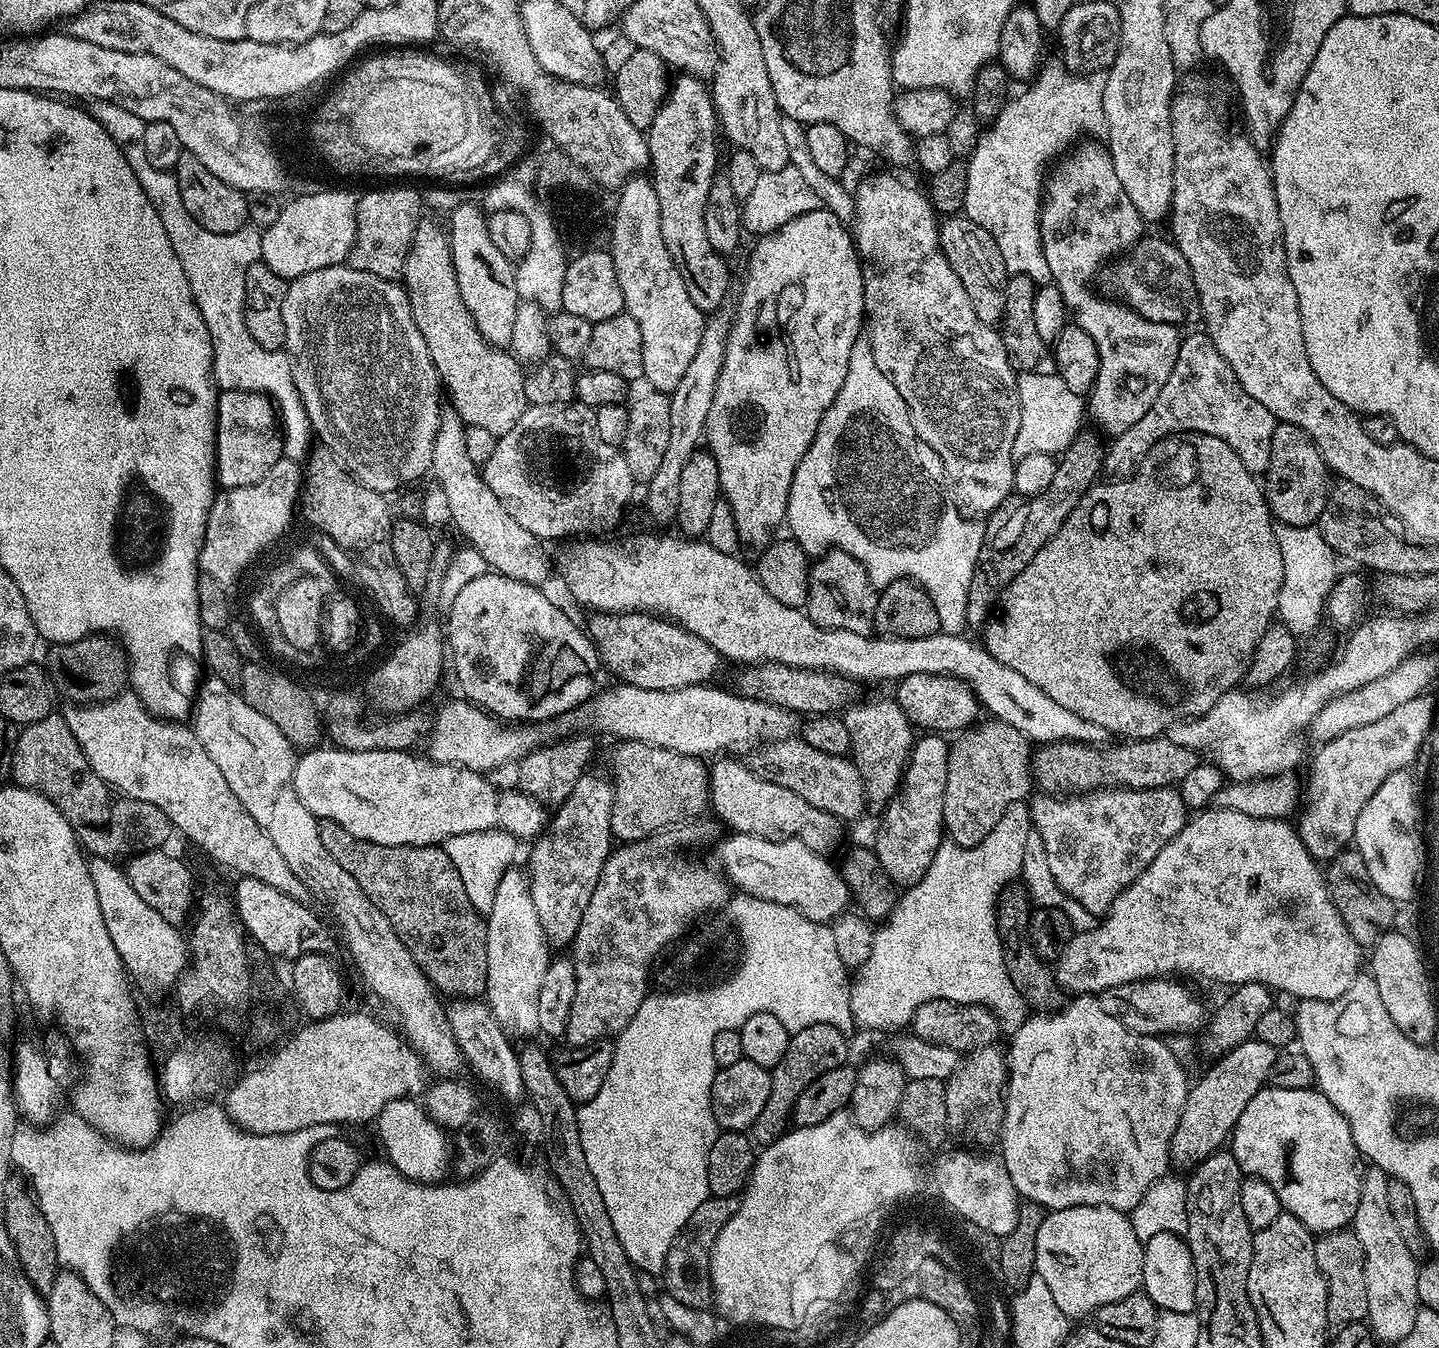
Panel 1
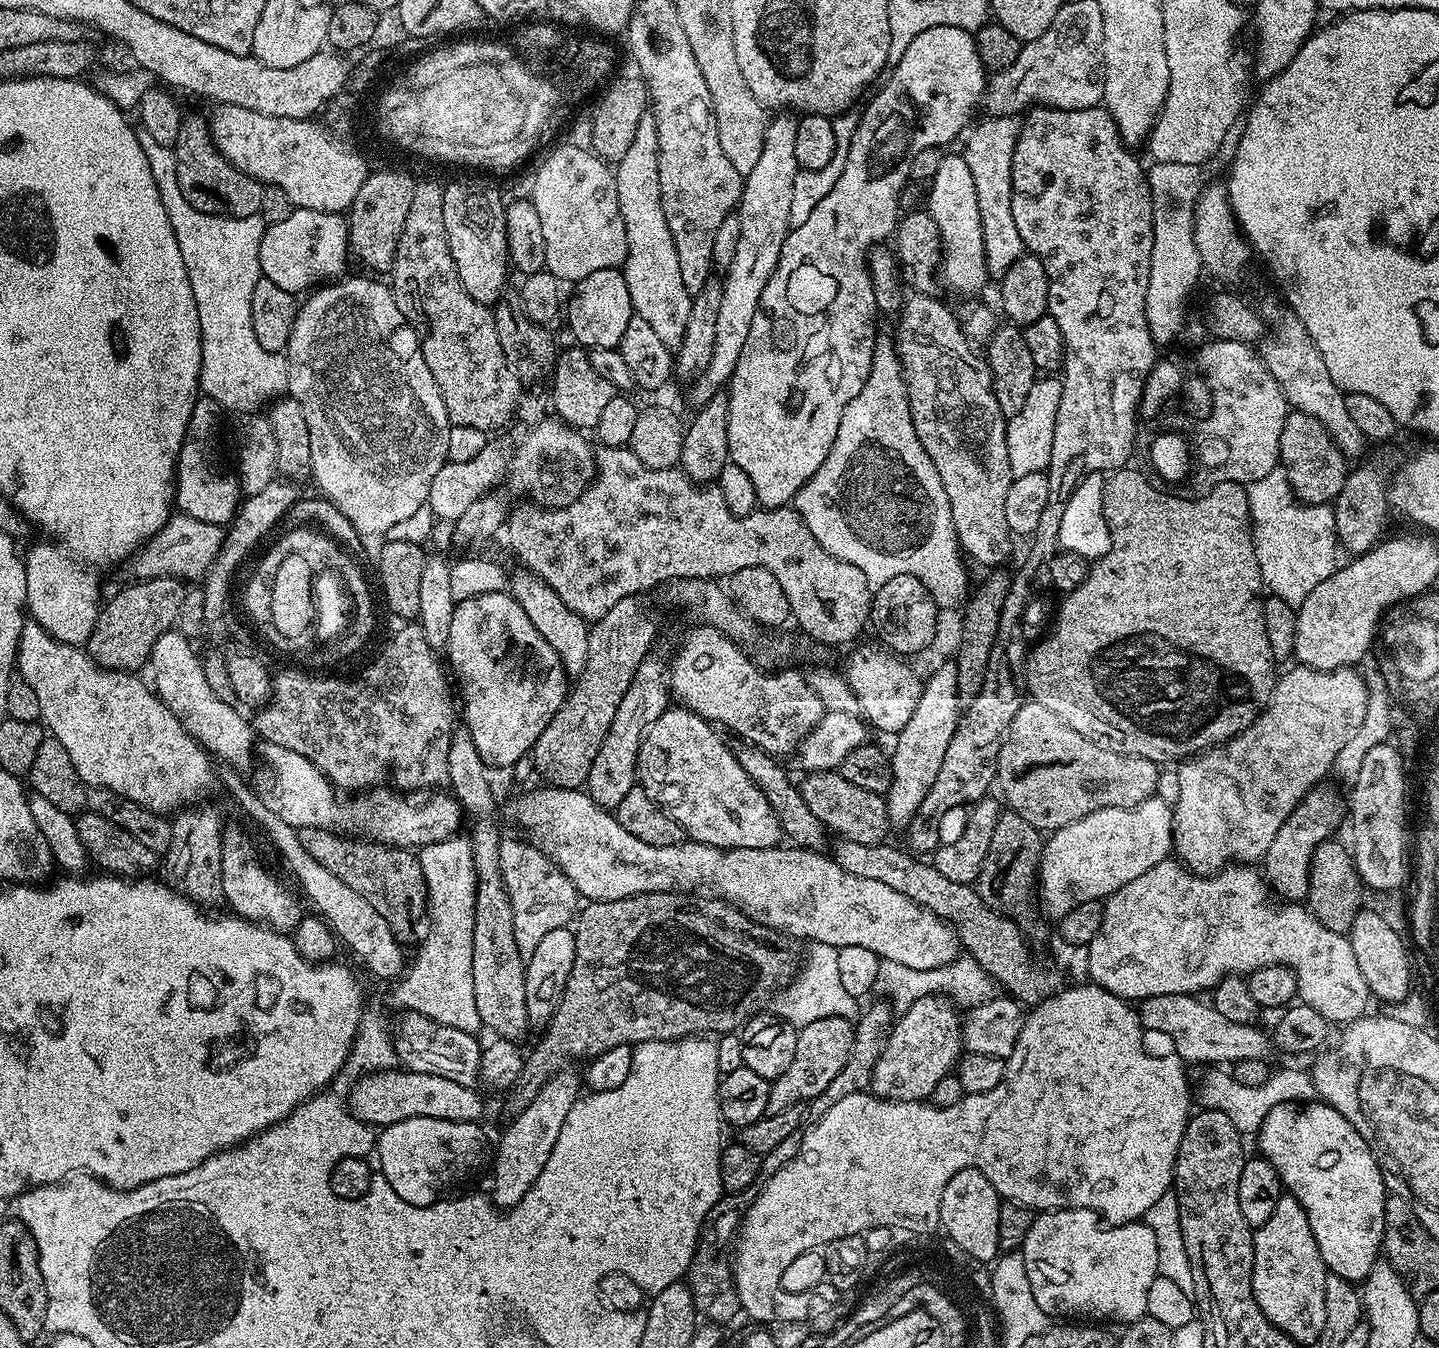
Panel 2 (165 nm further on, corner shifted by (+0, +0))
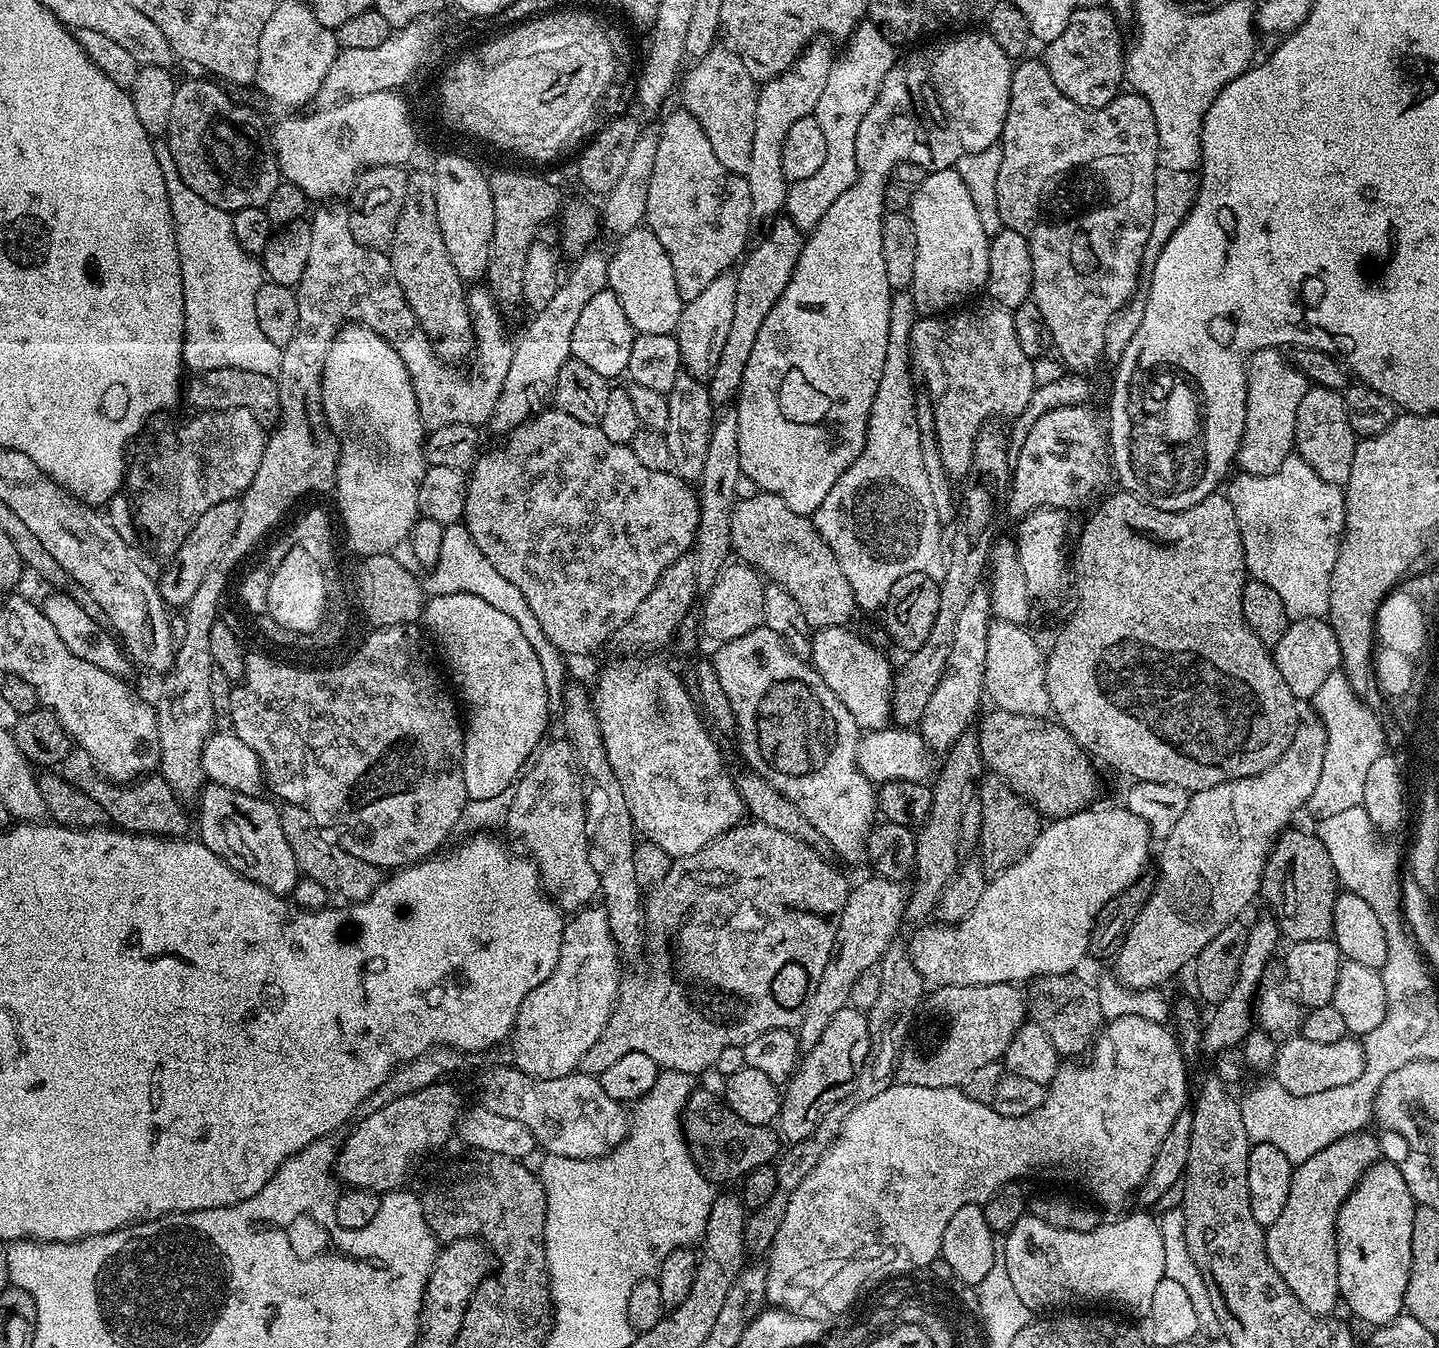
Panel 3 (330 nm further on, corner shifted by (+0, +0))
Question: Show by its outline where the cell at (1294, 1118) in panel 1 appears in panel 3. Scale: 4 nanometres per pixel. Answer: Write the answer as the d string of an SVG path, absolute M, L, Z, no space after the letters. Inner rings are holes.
M1377 1159L1376 1163L1370 1165L1361 1174L1360 1181L1354 1186L1354 1190L1342 1202L1342 1206L1336 1211L1336 1253L1338 1254L1338 1286L1340 1287L1340 1300L1348 1303L1348 1308L1360 1320L1365 1320L1368 1326L1379 1326L1388 1320L1393 1320L1395 1316L1401 1315L1404 1306L1404 1294L1406 1292L1406 1282L1410 1274L1410 1238L1414 1228L1414 1210L1418 1207L1410 1194L1410 1186L1406 1186L1406 1178L1402 1174L1399 1163Z

